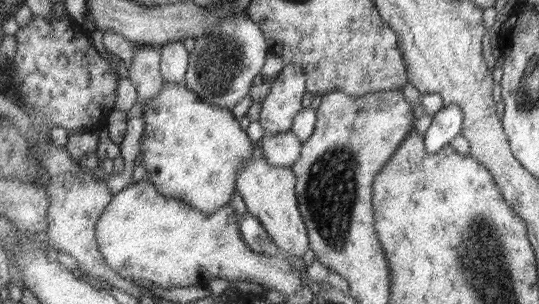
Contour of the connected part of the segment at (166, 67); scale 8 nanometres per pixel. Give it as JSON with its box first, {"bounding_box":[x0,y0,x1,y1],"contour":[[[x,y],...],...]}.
{"bounding_box":[160,41,190,83],"contour":[[[182,41],[168,43],[160,48],[160,72],[164,82],[182,83],[190,65],[190,53]]]}

